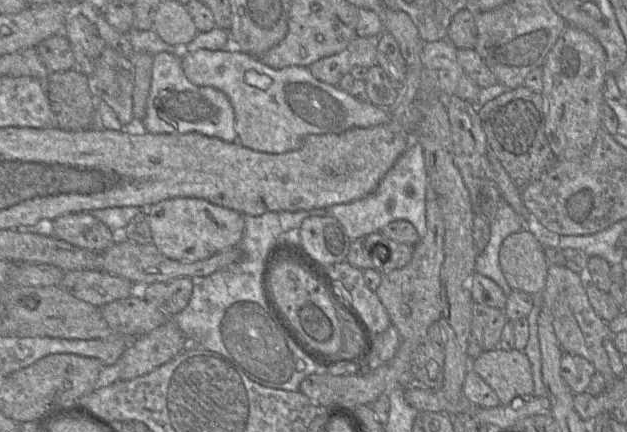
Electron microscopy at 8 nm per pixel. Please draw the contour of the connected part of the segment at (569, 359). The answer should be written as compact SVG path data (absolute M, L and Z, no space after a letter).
M563 353L561 357L561 376L575 394L588 390L591 379L595 374L595 367L587 359L570 353Z

